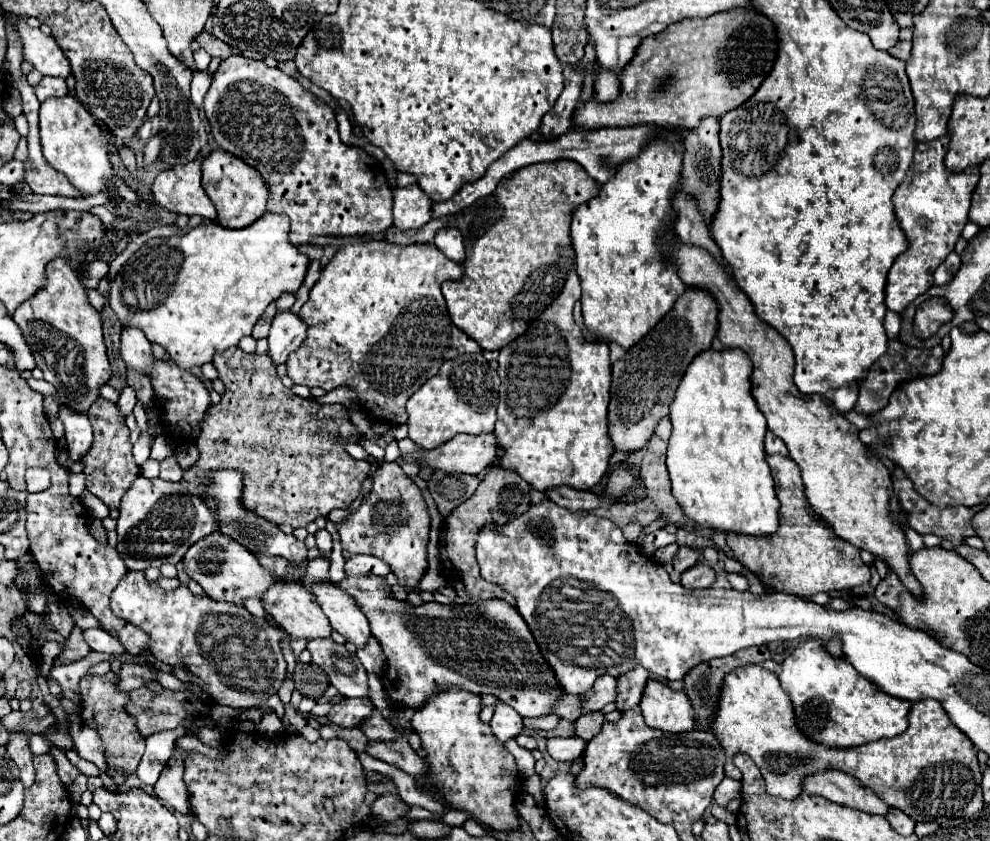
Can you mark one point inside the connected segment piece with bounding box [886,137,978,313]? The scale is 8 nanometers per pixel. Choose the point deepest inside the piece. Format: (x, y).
(931, 204)

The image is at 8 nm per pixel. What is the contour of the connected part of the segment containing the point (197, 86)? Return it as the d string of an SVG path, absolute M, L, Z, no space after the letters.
M208 69L204 71L198 71L194 73L194 81L192 81L192 103L196 105L196 109L202 107L202 99L210 87L210 75L208 75Z

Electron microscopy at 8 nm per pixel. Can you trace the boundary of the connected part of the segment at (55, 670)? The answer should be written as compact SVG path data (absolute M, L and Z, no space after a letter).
M92 651L88 657L84 657L80 661L74 661L74 663L68 663L68 665L60 665L60 667L52 667L50 669L50 675L48 675L48 681L50 679L58 681L60 687L62 687L62 695L68 697L70 701L78 703L80 701L78 681L90 671L90 667L94 667L96 663L106 661L106 659L108 659L108 655Z

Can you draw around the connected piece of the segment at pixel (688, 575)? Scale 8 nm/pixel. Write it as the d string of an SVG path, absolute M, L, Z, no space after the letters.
M694 565L690 571L682 573L682 585L686 589L706 589L706 587L712 587L712 583L716 581L716 573L712 567L708 565Z

